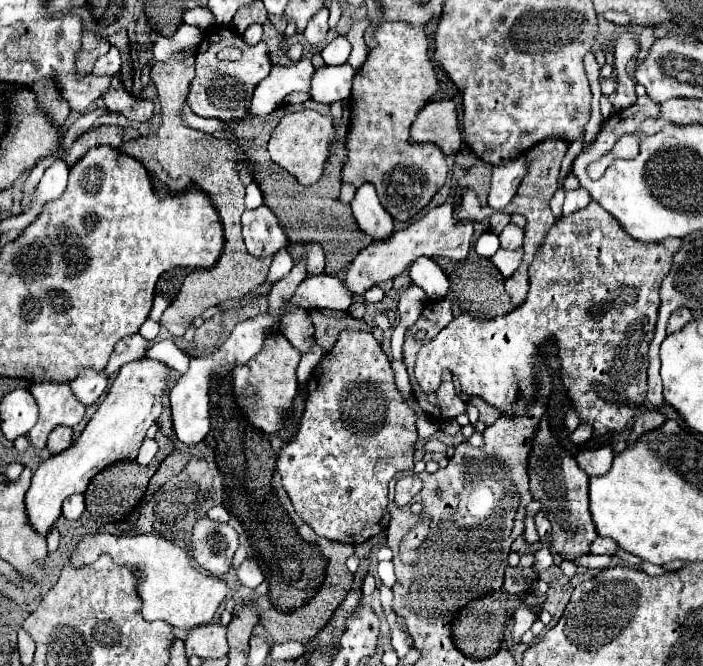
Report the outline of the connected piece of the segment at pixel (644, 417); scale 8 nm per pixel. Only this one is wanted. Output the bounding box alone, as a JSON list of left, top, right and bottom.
[630,411,666,441]

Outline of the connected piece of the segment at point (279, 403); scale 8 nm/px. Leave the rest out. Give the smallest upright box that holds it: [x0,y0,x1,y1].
[232,331,300,433]

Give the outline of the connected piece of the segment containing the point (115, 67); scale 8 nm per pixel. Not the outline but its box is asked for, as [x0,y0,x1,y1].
[92,47,120,75]

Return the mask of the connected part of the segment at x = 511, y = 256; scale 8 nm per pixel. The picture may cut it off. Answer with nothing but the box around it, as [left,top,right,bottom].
[492,249,522,277]

